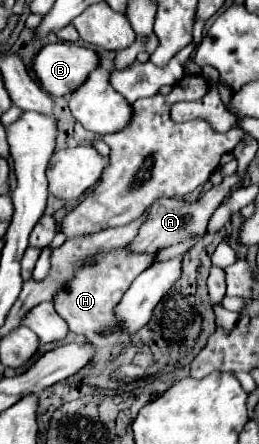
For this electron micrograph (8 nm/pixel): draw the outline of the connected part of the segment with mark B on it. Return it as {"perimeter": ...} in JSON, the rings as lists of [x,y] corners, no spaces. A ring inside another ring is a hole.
{"perimeter":[[[52,43],[40,49],[34,59],[34,73],[52,97],[62,97],[74,93],[98,65],[100,55],[94,49],[72,43]]]}

